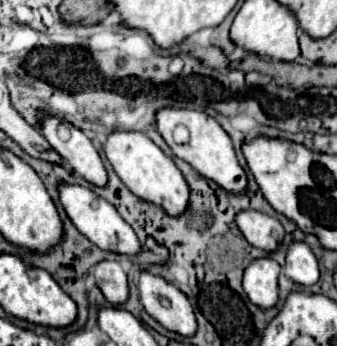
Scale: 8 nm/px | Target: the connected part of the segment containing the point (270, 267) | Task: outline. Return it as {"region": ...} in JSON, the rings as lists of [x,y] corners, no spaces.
{"region":[[[272,257],[254,259],[244,269],[244,291],[248,299],[262,309],[274,307],[278,301],[278,275],[280,265]]]}

